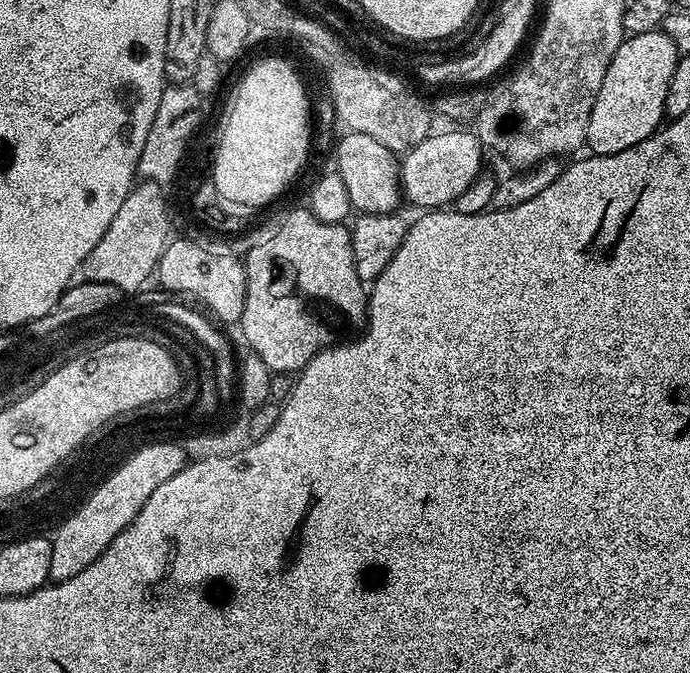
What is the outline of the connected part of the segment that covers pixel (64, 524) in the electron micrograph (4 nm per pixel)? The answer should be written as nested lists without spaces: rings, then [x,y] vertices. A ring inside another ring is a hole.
[[[175,443],[156,452],[142,452],[136,459],[129,460],[116,476],[112,476],[104,484],[100,492],[93,495],[92,504],[88,504],[88,508],[84,508],[84,512],[80,512],[76,520],[69,520],[64,516],[59,521],[60,529],[56,536],[51,537],[49,581],[69,580],[74,578],[74,574],[86,570],[86,566],[90,566],[108,549],[113,538],[130,522],[134,522],[138,510],[146,506],[146,498],[150,498],[150,494],[154,494],[154,490],[158,490],[158,486],[162,486],[166,478],[174,478],[174,474],[178,474],[185,463],[183,447]]]

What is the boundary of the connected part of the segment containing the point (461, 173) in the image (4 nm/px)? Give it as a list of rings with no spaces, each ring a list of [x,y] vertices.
[[[475,131],[472,132],[440,132],[429,134],[418,146],[408,149],[403,153],[402,163],[400,164],[400,187],[405,201],[417,204],[420,210],[444,210],[449,206],[455,205],[458,194],[474,182],[474,178],[480,175],[482,165],[486,155],[485,149],[480,143],[480,137]]]

